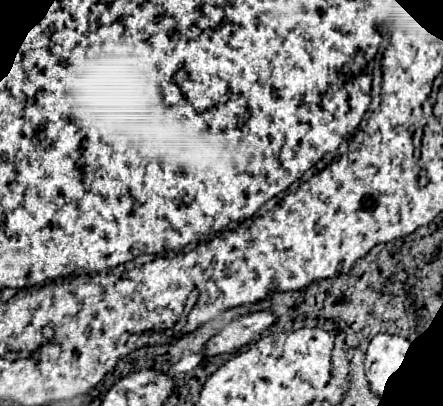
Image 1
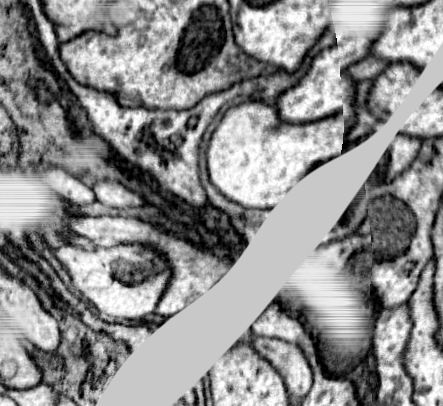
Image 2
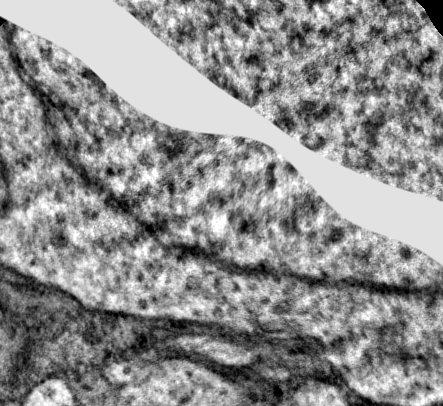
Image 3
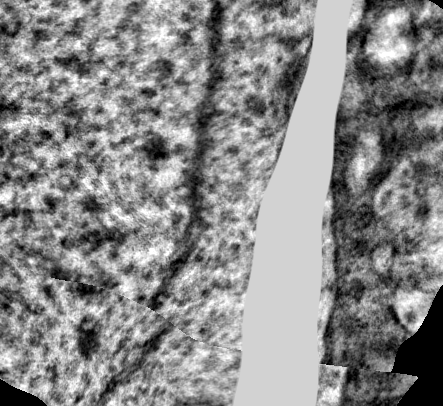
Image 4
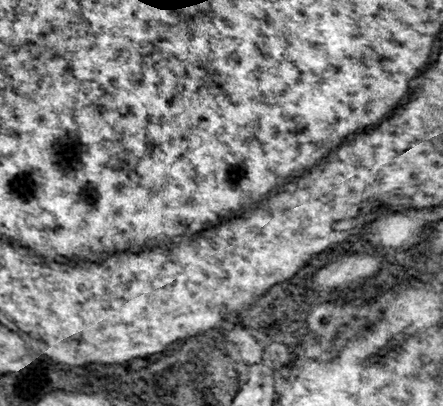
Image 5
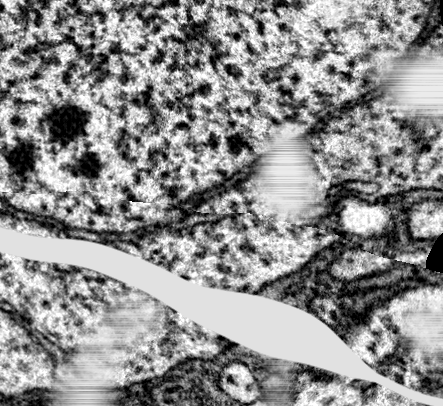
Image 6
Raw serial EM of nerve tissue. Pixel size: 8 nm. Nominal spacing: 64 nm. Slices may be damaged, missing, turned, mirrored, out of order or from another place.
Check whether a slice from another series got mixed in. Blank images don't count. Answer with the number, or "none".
2

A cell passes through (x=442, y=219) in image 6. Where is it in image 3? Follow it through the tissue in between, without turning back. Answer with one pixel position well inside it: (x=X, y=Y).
(x=326, y=405)

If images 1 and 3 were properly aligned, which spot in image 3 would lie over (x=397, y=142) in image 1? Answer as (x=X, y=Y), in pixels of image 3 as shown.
(x=29, y=176)

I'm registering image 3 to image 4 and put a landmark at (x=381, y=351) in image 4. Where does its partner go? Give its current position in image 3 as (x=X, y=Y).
(x=25, y=350)

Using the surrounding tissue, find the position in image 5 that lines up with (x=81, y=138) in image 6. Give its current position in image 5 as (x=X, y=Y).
(x=81, y=168)

